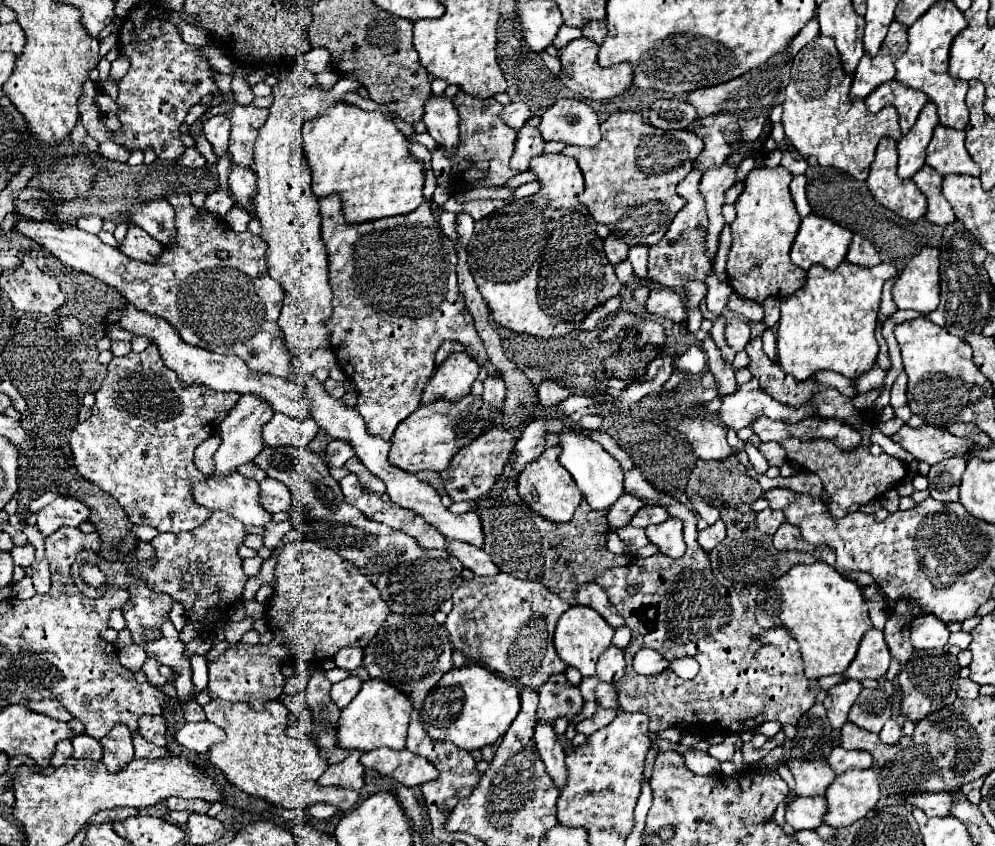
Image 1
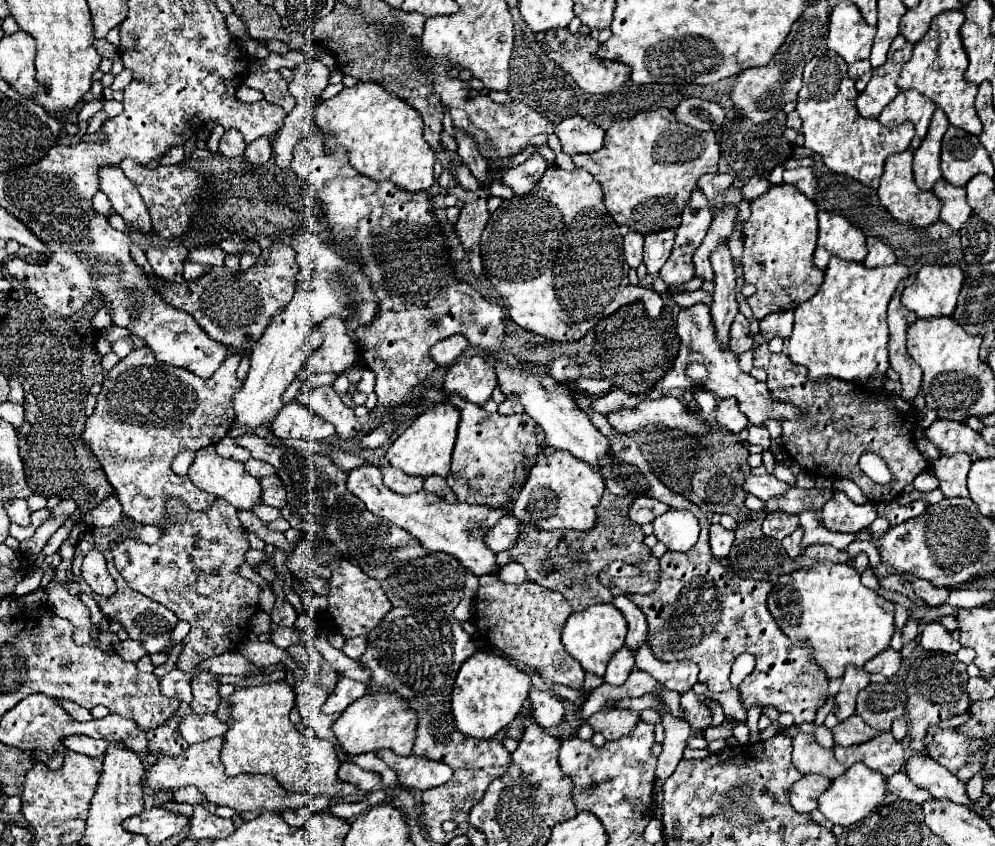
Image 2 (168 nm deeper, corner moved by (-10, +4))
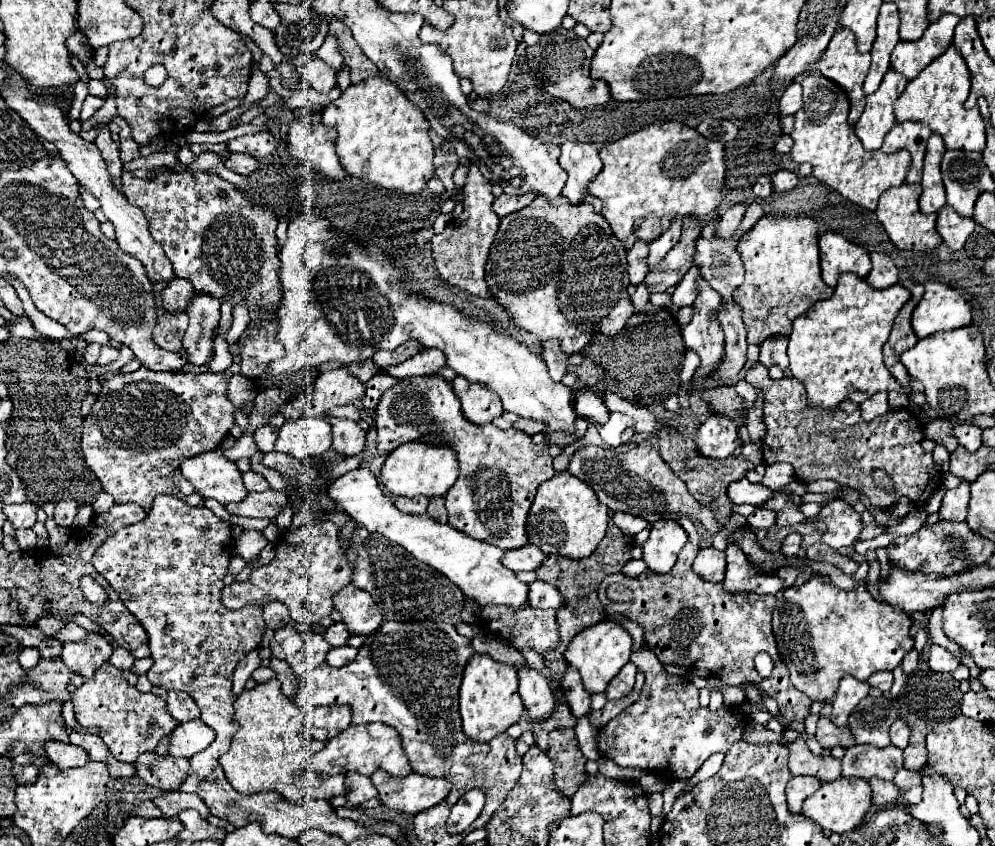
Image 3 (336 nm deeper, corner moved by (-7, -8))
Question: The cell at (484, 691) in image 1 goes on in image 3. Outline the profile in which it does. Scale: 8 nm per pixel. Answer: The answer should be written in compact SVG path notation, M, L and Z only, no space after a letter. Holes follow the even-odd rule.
M474 653L464 669L464 679L460 687L460 715L464 733L474 741L490 741L492 737L504 733L514 725L524 711L524 703L518 695L518 675L516 667L498 663L490 655Z

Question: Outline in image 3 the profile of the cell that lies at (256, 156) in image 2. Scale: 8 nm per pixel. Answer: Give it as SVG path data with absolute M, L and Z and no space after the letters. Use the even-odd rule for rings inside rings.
M258 131L254 135L242 135L227 142L232 153L248 153L256 159L268 157L276 151L276 141L270 131Z

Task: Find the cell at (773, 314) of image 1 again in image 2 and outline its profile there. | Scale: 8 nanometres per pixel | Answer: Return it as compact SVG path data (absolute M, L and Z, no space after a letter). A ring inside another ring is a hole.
M789 309L789 311L775 311L765 315L765 319L761 319L759 329L767 341L771 341L773 337L787 339L793 329L793 311Z

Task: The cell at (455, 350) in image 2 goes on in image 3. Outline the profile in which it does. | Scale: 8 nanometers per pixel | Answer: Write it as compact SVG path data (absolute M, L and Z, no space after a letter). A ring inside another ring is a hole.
M424 349L422 353L416 353L414 357L390 365L386 369L386 373L390 373L392 377L410 377L410 375L432 375L438 373L438 369L442 369L446 365L446 357L440 349Z

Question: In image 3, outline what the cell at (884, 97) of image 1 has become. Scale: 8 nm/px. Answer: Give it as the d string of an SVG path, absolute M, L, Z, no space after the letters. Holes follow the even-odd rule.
M908 121L908 123L896 123L884 139L884 145L882 145L884 153L896 153L900 149L910 151L912 165L908 171L906 183L920 183L922 181L922 161L924 161L926 143L928 143L930 135L932 135L932 131L928 129L926 123Z

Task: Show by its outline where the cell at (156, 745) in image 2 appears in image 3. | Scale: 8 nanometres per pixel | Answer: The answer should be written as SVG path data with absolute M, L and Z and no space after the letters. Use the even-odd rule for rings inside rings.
M144 753L134 763L136 775L148 785L164 791L174 791L184 783L190 773L190 763L184 757L158 757L156 753Z

